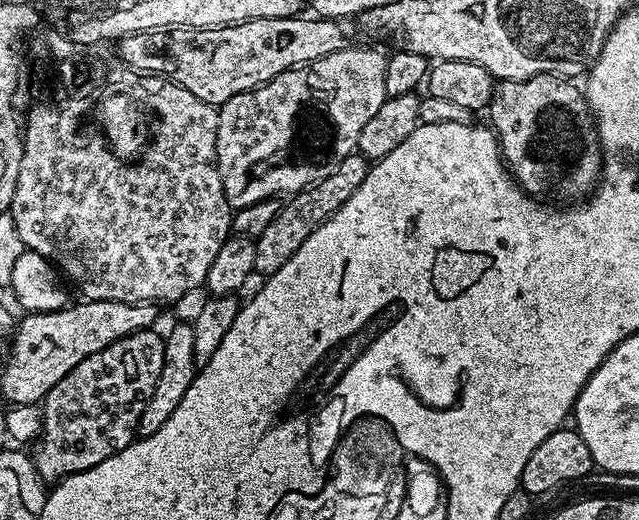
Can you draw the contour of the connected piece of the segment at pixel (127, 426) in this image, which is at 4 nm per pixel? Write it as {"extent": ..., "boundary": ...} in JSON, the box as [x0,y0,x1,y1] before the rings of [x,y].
{"extent":[34,328,164,483],"boundary":[[[155,328],[143,329],[110,343],[110,347],[82,359],[74,371],[50,387],[42,402],[42,432],[38,437],[40,446],[34,452],[41,481],[55,483],[72,473],[86,471],[132,444],[137,436],[136,424],[142,415],[142,407],[146,407],[150,395],[154,395],[154,383],[158,383],[158,375],[162,375],[164,337],[156,332]]]}

